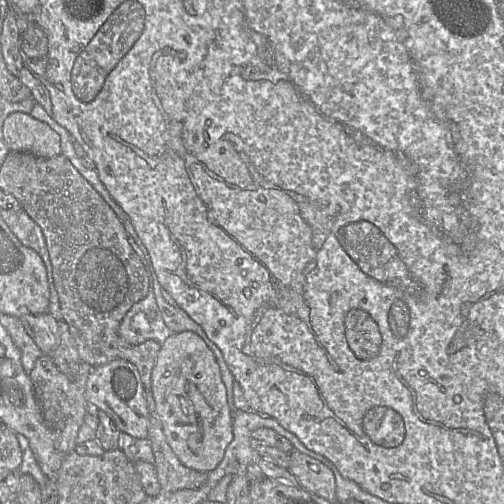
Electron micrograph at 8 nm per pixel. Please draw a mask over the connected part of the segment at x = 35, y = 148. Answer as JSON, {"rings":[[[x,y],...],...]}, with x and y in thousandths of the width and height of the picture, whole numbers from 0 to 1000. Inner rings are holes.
{"rings":[[[20,226],[8,238],[4,258],[18,300],[56,302],[81,313],[103,313],[123,304],[119,270],[60,226]]]}

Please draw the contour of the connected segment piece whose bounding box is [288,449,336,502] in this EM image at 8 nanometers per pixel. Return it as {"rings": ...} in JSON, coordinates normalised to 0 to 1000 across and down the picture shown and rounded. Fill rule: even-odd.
{"rings":[[[581,891],[571,933],[603,972],[653,996],[667,996],[667,962],[659,935],[631,913]]]}

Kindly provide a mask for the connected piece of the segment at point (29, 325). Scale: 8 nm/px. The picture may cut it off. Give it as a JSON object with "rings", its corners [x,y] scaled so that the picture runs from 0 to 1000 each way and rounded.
{"rings":[[[99,621],[56,623],[40,631],[54,663],[89,704],[99,704],[117,683],[113,635]]]}

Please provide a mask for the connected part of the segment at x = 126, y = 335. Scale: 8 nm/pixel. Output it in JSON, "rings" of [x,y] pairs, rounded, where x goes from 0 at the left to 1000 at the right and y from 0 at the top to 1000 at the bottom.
{"rings":[[[300,548],[292,587],[254,617],[236,647],[234,661],[258,685],[276,685],[294,675],[308,675],[321,685],[331,671],[347,663],[321,633]]]}

